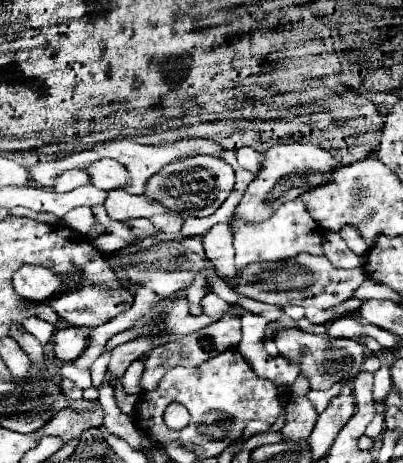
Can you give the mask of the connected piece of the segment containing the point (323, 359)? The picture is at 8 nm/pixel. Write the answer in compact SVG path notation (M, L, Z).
M297 327L279 329L273 339L277 343L279 355L283 359L287 359L289 363L299 367L299 373L309 379L311 389L327 391L343 379L353 379L355 373L361 371L361 363L365 361L365 347L363 347L363 343L359 343L355 339L341 339L341 337L331 339L327 335L307 333L307 331L301 331Z

